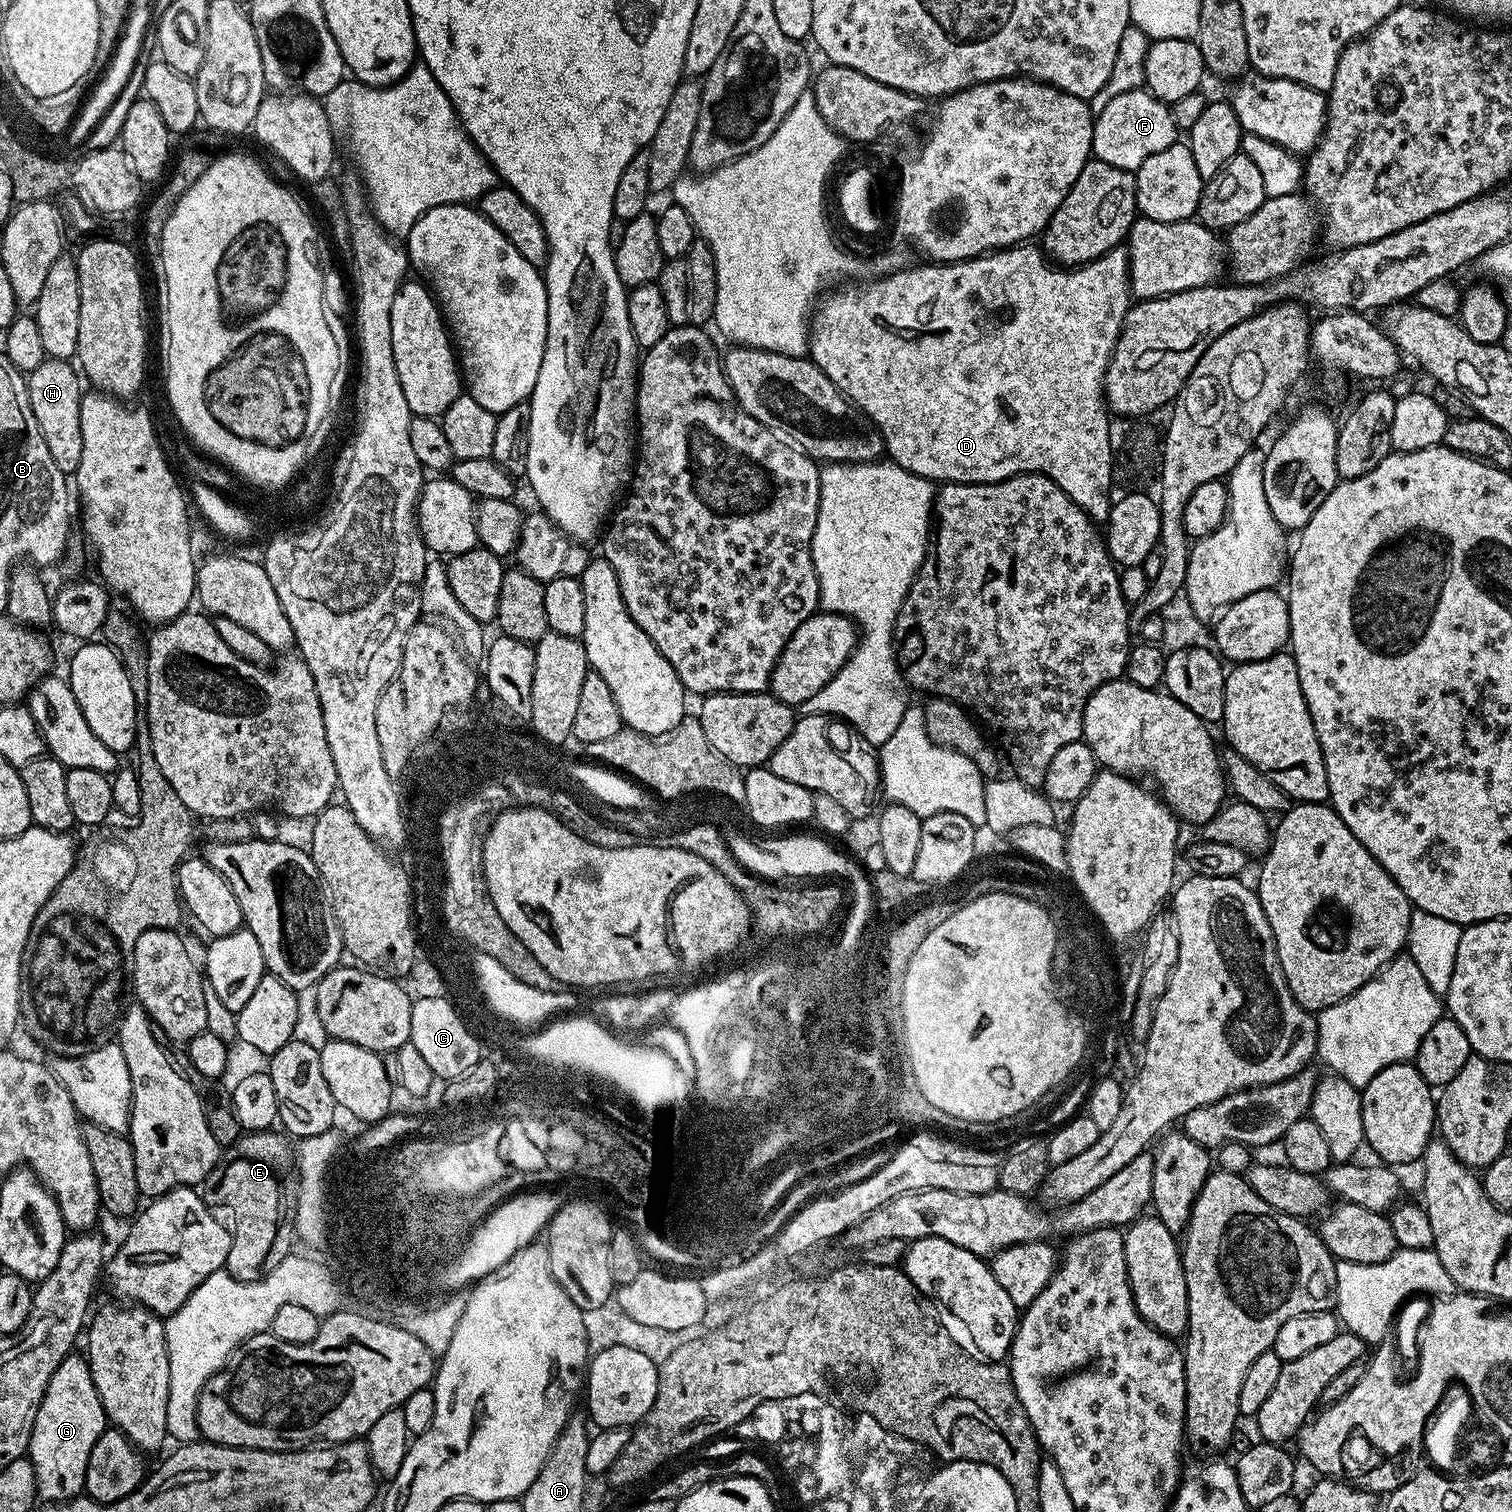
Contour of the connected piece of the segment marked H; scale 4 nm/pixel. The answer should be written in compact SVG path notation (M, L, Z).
M45 358L38 370L27 373L26 379L30 410L34 410L38 430L42 430L42 438L46 438L46 450L50 450L50 458L54 458L58 470L74 474L82 458L81 373L67 360Z

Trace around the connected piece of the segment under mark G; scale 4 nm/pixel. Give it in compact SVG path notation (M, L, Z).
M69 1354L54 1370L48 1383L48 1393L38 1406L34 1426L28 1443L27 1459L32 1461L36 1475L36 1494L44 1502L75 1500L84 1492L86 1462L90 1462L90 1450L94 1442L109 1427L94 1378L83 1355Z

